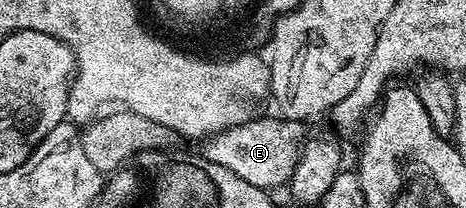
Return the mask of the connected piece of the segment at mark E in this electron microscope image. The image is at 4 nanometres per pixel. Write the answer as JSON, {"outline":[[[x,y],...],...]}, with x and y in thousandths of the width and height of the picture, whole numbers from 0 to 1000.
{"outline":[[[577,558],[562,577],[545,567],[464,635],[459,654],[438,659],[429,678],[427,745],[444,760],[444,779],[470,779],[470,798],[513,837],[513,856],[539,875],[539,894],[588,913],[605,880],[605,899],[622,861],[646,750],[650,596],[642,577],[594,577],[584,577]]]}

